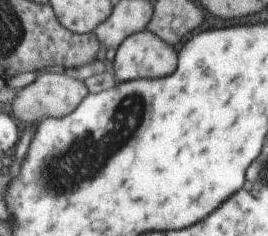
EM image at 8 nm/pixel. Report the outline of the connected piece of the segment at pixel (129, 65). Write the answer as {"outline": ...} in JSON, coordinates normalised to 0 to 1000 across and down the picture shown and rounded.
{"outline":[[[549,127],[478,153],[440,195],[422,263],[433,339],[451,352],[631,322],[660,271],[646,195]]]}

